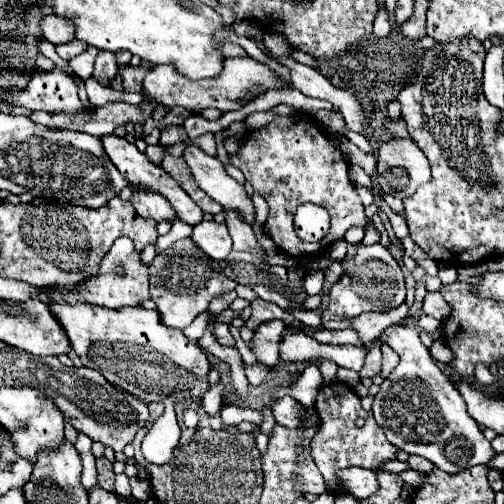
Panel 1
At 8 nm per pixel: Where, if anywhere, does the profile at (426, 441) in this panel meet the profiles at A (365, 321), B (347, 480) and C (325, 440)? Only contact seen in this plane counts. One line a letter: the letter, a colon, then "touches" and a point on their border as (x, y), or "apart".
A: touches (382, 330)
B: apart
C: touches (383, 429)

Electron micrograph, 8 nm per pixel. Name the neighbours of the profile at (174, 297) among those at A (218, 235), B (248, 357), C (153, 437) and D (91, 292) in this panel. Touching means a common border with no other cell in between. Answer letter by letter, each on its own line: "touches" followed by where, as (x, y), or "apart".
A: touches (201, 248)
B: apart
C: touches (165, 324)
D: touches (148, 281)

